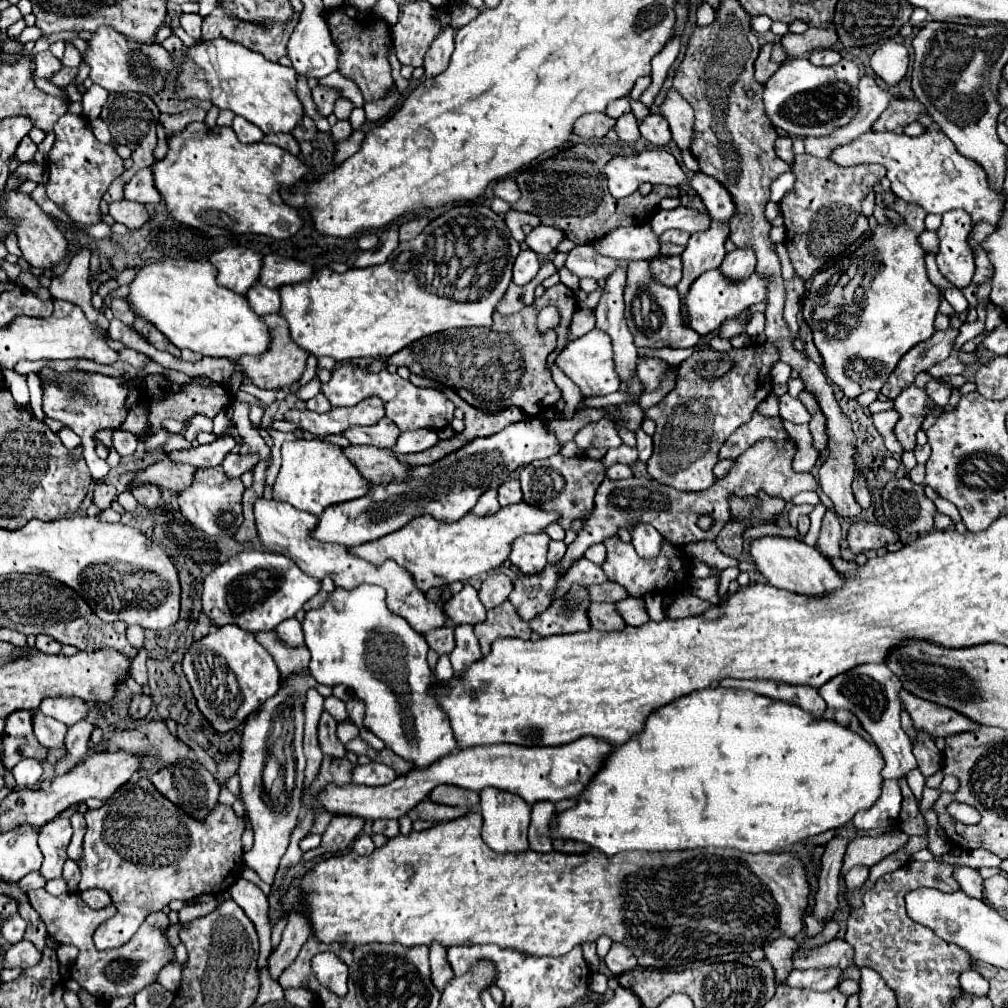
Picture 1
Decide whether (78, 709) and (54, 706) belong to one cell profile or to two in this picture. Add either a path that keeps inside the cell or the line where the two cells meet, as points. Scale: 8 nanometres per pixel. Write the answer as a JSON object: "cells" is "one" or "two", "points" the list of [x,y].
{"cells":"one","points":[[67,709]]}

